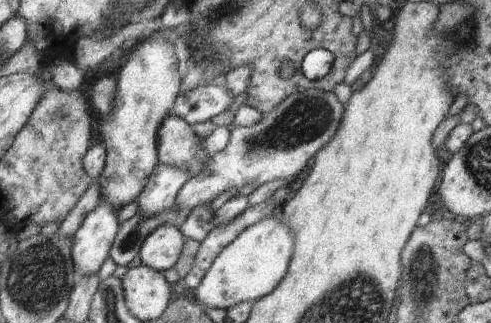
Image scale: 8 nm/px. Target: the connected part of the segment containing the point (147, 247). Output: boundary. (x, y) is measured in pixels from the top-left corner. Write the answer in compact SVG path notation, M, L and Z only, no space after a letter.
M176 226L157 227L141 245L142 264L157 272L173 268L184 244L185 238Z

